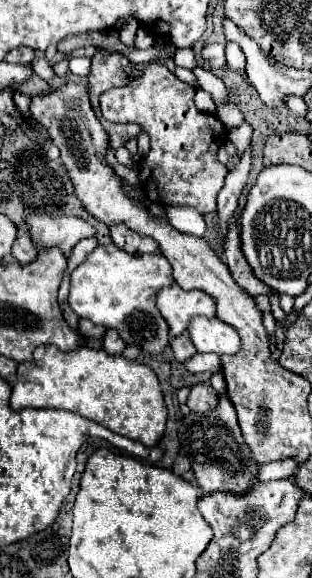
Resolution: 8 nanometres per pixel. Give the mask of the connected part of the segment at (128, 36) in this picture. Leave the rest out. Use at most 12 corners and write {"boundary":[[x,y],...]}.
{"boundary":[[135,19],[120,31],[120,40],[134,48],[138,29]]}

